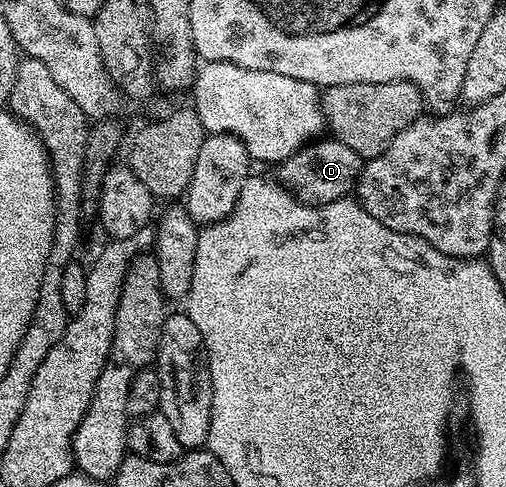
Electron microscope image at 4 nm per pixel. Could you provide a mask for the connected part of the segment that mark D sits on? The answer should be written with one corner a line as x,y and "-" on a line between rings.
322,137
307,143
295,155
277,164
276,179
301,203
308,207
319,207
347,198
357,188
363,162
356,149
348,149
348,145
344,145
339,139

